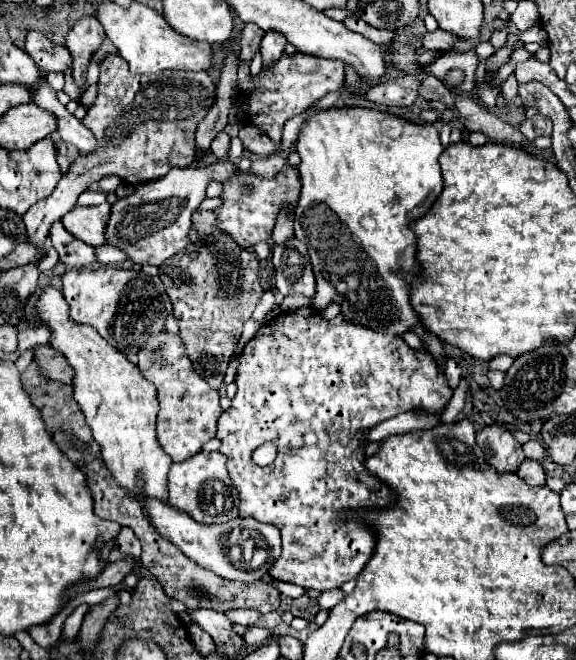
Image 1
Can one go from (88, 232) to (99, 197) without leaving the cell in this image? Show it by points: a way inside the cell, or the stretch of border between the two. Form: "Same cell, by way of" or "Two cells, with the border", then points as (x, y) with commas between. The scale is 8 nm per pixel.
Two cells, with the border (76, 205), (87, 207), (98, 206), (99, 204), (106, 203)

